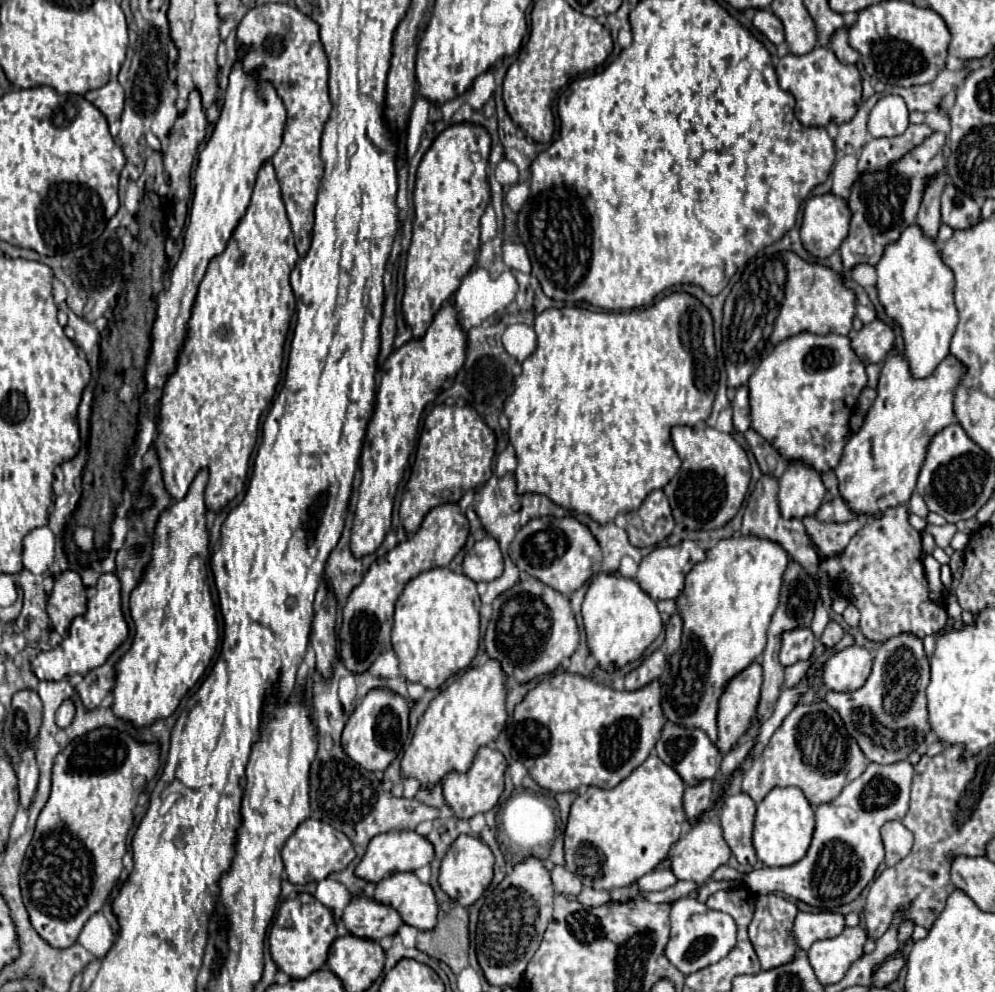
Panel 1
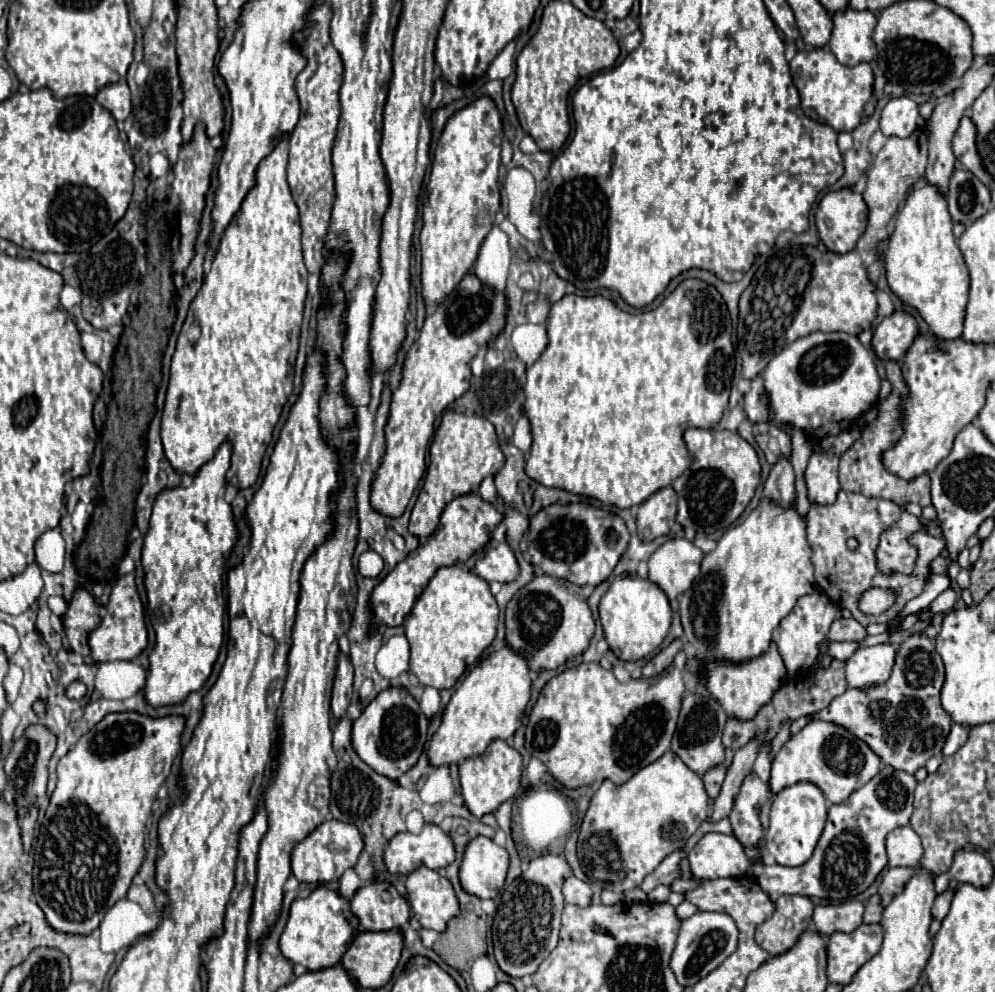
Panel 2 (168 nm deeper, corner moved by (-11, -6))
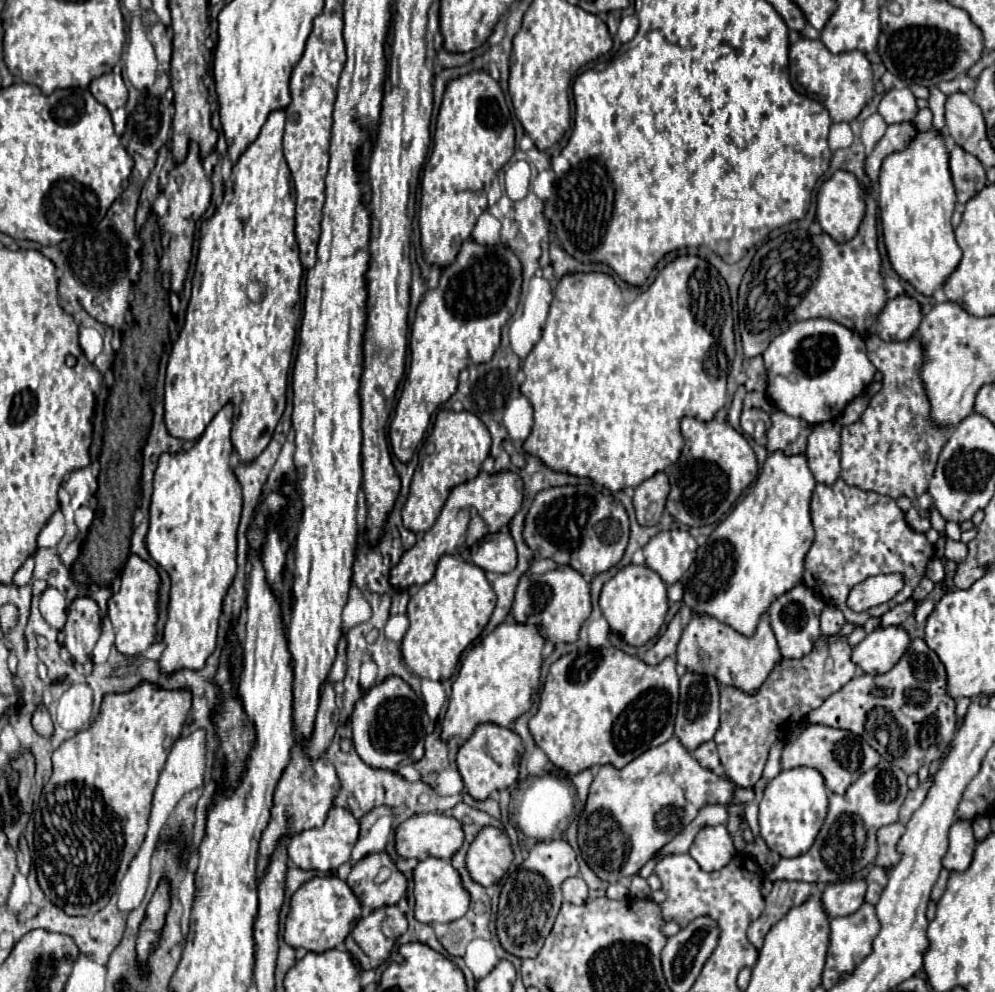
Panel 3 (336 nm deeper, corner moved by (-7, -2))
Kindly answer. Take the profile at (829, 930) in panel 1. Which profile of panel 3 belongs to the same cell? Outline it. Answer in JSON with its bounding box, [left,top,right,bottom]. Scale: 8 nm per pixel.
[822,881,866,919]

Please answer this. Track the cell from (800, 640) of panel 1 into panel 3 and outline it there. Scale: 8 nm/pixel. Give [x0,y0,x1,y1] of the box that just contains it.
[768,585,826,659]

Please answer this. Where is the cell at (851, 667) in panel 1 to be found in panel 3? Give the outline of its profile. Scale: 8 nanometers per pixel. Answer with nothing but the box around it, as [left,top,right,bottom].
[852,627,910,675]

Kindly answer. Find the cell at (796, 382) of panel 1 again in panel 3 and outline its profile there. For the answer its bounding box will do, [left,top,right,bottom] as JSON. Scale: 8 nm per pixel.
[764,319,874,425]

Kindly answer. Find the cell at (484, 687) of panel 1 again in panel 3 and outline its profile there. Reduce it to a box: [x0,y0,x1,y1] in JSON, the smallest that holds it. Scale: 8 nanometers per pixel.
[442,623,544,741]

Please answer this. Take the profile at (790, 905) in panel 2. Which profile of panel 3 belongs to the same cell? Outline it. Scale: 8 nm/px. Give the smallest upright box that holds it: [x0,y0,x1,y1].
[748,881,814,949]

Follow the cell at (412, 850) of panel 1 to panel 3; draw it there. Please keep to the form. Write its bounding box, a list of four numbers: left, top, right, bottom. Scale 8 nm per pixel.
[394,813,464,861]

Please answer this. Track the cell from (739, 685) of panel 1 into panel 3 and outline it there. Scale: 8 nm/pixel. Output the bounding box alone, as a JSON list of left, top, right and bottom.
[678,615,782,695]

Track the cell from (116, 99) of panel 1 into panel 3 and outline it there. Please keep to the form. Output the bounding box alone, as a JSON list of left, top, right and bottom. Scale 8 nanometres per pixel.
[88,67,128,111]

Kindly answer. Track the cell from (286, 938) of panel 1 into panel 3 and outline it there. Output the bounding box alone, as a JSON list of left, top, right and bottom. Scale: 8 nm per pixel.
[284,875,362,953]

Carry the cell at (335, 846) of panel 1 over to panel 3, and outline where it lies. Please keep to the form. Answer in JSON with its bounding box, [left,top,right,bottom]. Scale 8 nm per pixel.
[288,807,358,873]

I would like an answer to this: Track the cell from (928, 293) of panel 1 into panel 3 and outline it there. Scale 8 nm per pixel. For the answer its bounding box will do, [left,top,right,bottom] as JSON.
[878,133,962,297]

